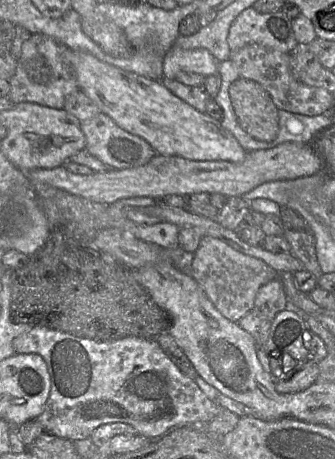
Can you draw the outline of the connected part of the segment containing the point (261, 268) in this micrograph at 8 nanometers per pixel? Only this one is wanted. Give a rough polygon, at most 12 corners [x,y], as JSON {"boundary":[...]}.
{"boundary":[[212,236],[190,275],[217,310],[238,322],[278,272]]}

